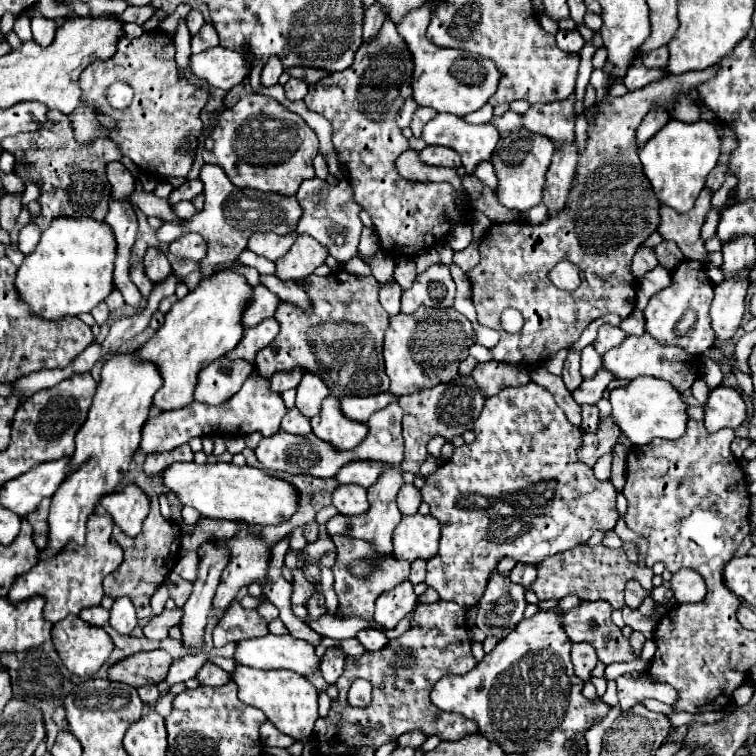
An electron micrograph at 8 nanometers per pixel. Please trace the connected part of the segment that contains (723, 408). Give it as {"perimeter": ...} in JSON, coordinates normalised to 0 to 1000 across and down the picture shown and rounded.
{"perimeter":[[[948,512],[938,520],[938,533],[933,538],[935,570],[946,573],[951,567],[975,567],[988,554],[988,536],[975,515]]]}

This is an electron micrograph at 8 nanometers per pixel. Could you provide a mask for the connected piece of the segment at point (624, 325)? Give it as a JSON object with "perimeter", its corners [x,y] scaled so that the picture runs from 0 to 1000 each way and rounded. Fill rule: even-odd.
{"perimeter":[[[840,409],[840,414],[835,414],[835,419],[829,419],[829,422],[821,425],[821,435],[829,443],[851,443],[853,440],[853,419],[851,419],[851,411]]]}

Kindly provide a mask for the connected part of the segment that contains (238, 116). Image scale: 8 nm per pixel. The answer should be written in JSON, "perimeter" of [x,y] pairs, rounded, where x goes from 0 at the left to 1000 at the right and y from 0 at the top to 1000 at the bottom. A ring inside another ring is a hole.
{"perimeter":[[[335,123],[319,128],[311,142],[295,147],[290,163],[271,187],[269,210],[271,216],[290,218],[313,247],[390,258],[398,239],[417,234],[414,210],[419,200],[419,176],[393,149],[385,149],[358,128]],[[343,210],[351,210],[351,218]]]}

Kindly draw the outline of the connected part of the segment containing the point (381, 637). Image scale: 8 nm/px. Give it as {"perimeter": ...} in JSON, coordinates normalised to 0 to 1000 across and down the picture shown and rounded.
{"perimeter":[[[493,832],[475,835],[475,837],[472,837],[472,845],[475,845],[475,851],[478,851],[485,861],[504,861],[504,858],[515,851],[515,845],[509,843],[509,837],[493,835]]]}

